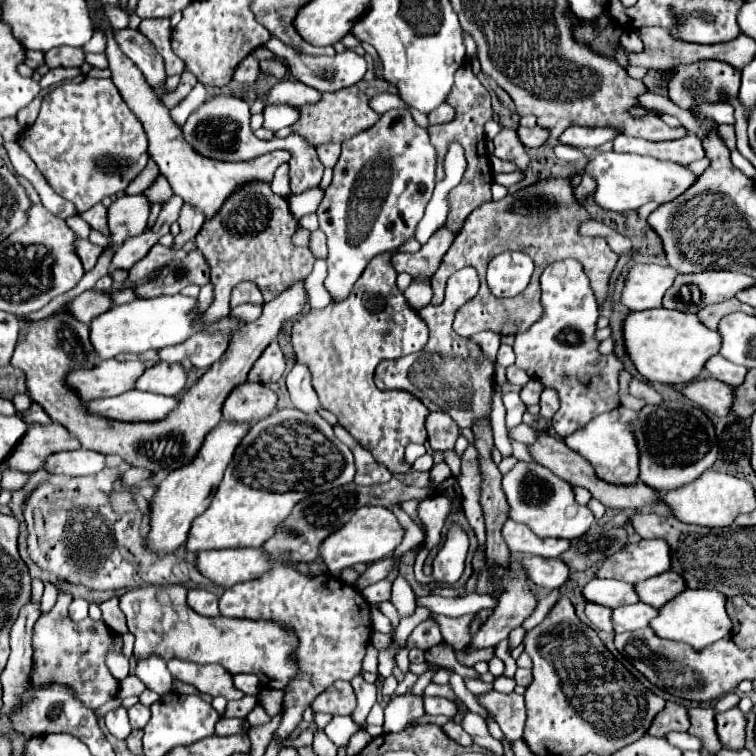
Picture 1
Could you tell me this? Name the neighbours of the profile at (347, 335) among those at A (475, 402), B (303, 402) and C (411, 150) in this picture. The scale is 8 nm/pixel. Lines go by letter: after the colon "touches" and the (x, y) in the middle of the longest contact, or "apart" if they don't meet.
A: touches (401, 357)
B: touches (311, 380)
C: touches (360, 275)

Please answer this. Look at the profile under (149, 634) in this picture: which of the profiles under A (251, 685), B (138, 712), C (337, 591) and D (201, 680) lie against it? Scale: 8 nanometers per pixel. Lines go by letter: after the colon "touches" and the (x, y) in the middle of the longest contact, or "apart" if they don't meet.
A: touches (250, 673)
B: apart
C: touches (285, 627)
D: touches (202, 663)

